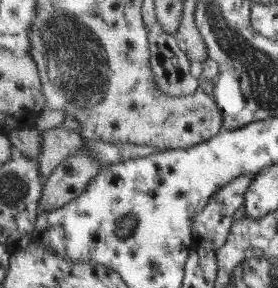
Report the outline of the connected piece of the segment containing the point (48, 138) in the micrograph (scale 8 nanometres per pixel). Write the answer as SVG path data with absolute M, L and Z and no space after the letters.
M59 127L44 133L42 153L36 157L40 162L40 172L48 183L52 172L64 161L84 147L85 139L76 130L62 131Z

